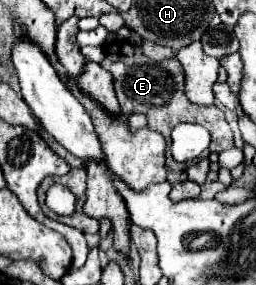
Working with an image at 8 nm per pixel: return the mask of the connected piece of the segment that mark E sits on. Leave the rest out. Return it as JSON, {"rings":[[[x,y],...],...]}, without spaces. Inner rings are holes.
{"rings":[[[115,41],[111,45],[105,47],[105,59],[101,63],[105,69],[109,69],[113,73],[113,81],[115,81],[115,93],[121,105],[121,111],[125,115],[131,113],[145,113],[149,119],[149,127],[153,127],[153,131],[159,131],[169,145],[169,135],[171,129],[179,123],[199,123],[205,125],[207,131],[211,133],[211,147],[209,147],[209,155],[211,153],[221,153],[225,149],[233,147],[233,133],[231,127],[225,121],[225,115],[221,109],[217,107],[197,107],[193,105],[183,91],[183,69],[181,63],[173,57],[173,59],[165,59],[165,61],[153,61],[149,57],[143,55],[141,47],[131,45],[127,41]]]}

